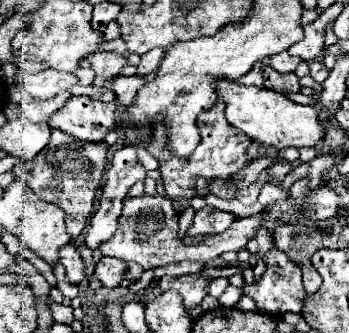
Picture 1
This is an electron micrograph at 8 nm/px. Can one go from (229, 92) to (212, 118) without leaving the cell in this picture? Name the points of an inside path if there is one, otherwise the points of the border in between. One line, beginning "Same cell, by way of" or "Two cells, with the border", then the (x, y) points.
Two cells, with the border (218, 98), (223, 99), (224, 104), (226, 104), (225, 115), (227, 121), (233, 127), (240, 129), (245, 135), (248, 135), (251, 141)

